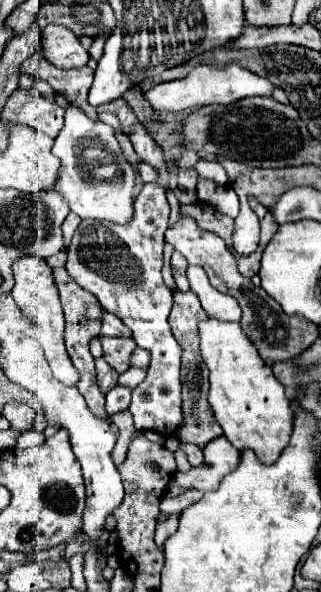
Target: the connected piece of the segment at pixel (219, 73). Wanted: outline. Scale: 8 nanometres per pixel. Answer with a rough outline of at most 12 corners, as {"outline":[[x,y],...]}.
{"outline":[[228,64],[196,66],[156,84],[146,100],[180,112],[272,96],[274,84]]}

